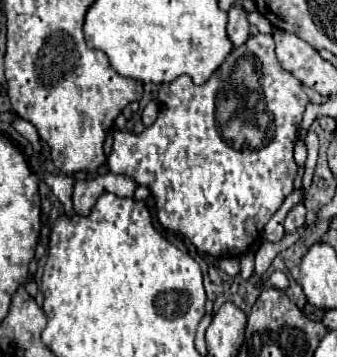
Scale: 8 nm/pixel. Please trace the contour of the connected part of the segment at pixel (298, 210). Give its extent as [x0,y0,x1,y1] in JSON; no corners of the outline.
[285,202,305,232]

